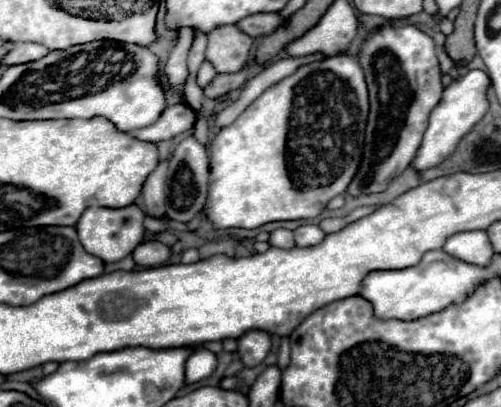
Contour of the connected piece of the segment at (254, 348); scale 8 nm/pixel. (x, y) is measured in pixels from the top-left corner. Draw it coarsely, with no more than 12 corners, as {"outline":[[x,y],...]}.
{"outline":[[250,331],[238,339],[246,367],[260,365],[270,351],[270,335]]}

